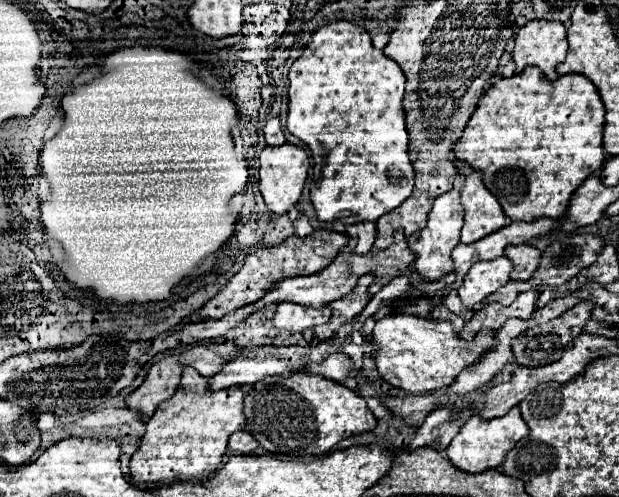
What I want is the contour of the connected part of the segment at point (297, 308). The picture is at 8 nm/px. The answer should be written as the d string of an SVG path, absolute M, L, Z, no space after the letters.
M284 301L284 303L276 305L276 313L274 313L272 321L274 321L276 329L296 333L296 331L306 331L306 329L326 323L330 319L330 315L332 313L326 305L320 309L312 309L312 307L308 309L304 305Z

